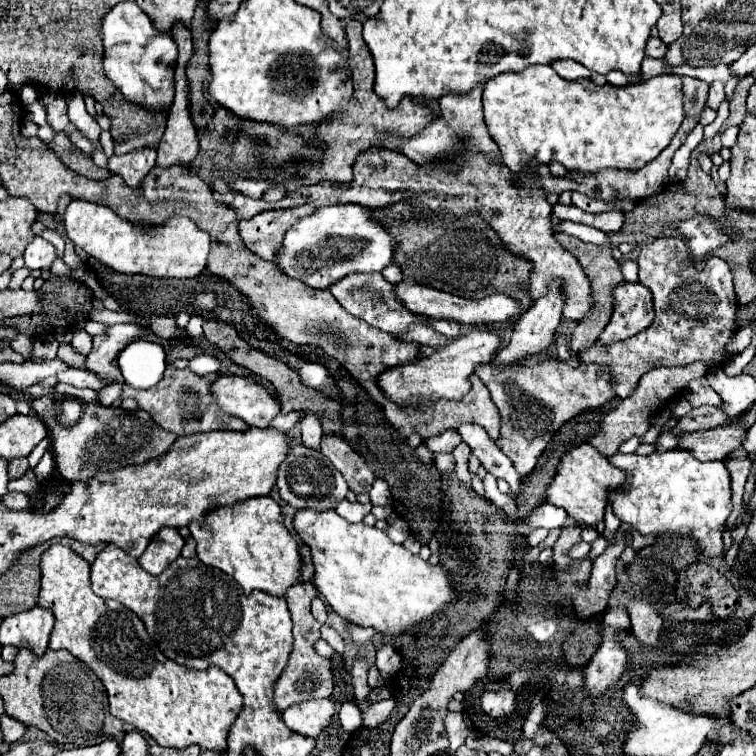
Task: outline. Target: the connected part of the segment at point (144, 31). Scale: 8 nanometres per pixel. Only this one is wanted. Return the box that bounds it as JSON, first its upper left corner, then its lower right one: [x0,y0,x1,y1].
[100,3,178,113]

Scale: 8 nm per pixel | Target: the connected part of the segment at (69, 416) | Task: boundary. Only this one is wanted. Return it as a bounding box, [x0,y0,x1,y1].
[60,397,82,425]

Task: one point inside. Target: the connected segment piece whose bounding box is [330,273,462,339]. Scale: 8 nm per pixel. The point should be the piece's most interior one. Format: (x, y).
(369, 296)

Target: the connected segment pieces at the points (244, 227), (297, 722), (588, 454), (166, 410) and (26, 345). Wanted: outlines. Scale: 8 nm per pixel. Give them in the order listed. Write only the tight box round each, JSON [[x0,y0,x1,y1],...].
[[240,203,316,261],[282,699,336,739],[546,443,626,527],[122,365,250,435],[10,333,32,361]]

